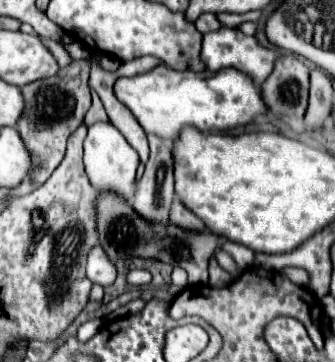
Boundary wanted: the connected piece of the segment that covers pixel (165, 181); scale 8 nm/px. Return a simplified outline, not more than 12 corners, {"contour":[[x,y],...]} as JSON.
{"contour":[[148,136],[150,160],[132,208],[166,226],[174,200],[172,152]]}

